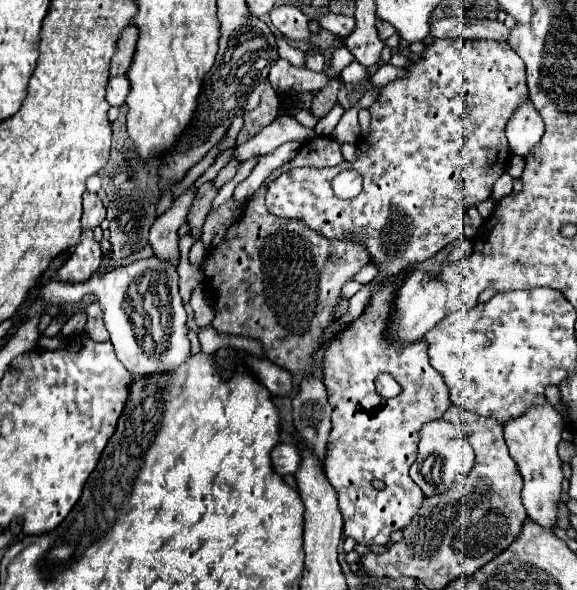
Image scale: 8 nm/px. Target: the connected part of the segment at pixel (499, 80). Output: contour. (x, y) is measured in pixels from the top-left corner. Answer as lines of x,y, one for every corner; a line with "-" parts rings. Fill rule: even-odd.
459,38
459,40
433,40
425,48
421,62
417,62
417,64
413,64
409,68
409,76
401,78
401,80
395,80
395,82
389,82
387,86
383,86
379,98
369,108
369,112
371,112
371,132
369,132
371,148
363,150
363,146
359,146
357,148
359,150
359,160
343,162
341,166
335,166
335,168
295,168
291,172
283,172
267,188
267,208
275,216
303,220
309,228
313,228
315,232
321,232
327,238
349,238
349,240
367,244
373,262
381,268
381,274
377,278
385,282
387,278
399,274
401,270
411,270
413,264
435,256
441,248
445,248
449,242
457,240
463,234
461,214
469,206
475,206
475,204
487,200
491,196
493,182
507,168
511,152
509,152
509,144
507,144
507,138
505,138
505,126
507,126
507,120
513,116
513,112
519,108
519,104
523,100
527,100
527,98
529,98
529,92
527,92
527,82
525,82
525,64
523,64
521,56
509,44
493,42
493,40
463,40
463,38
-
347,168
357,170
361,174
363,190
361,190
359,196
355,196
351,200
341,200
341,198
335,196
335,192
331,188
331,180
335,178
335,174
339,174
341,170
347,170

